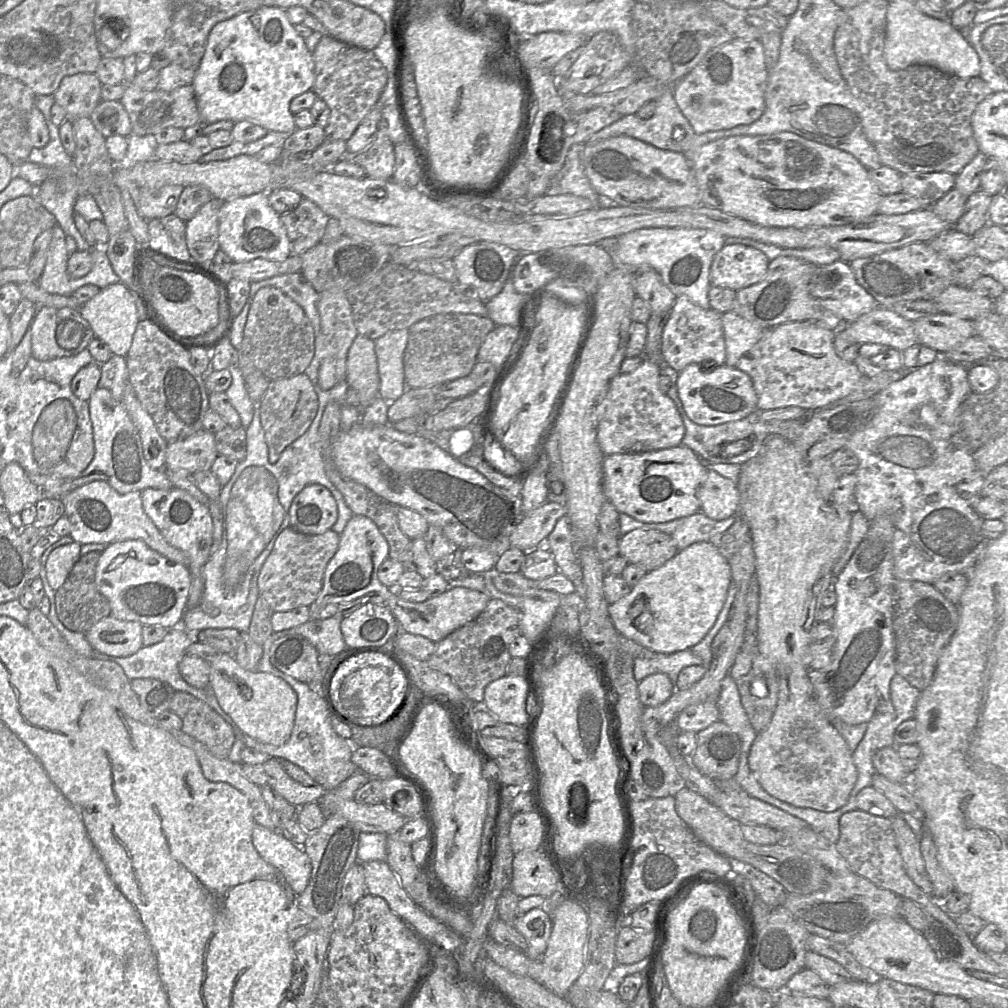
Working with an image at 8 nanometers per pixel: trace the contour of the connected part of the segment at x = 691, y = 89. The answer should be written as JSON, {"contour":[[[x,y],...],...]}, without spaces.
{"contour":[[[734,38],[711,49],[682,79],[673,85],[674,99],[682,114],[697,133],[731,129],[758,120],[765,110],[765,87],[769,70],[760,40]]]}

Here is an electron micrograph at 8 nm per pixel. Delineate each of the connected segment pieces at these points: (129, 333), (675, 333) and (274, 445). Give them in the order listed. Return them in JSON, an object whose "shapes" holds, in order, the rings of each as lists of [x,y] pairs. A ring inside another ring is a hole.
{"shapes":[[[[122,282],[109,285],[99,291],[93,298],[81,305],[79,312],[89,323],[94,338],[105,342],[113,355],[126,357],[131,347],[139,318],[134,298]]],[[[677,297],[668,313],[663,329],[661,346],[661,361],[670,372],[676,374],[687,365],[696,363],[725,364],[726,348],[722,328],[722,315],[712,308],[704,309],[693,303],[687,297]]],[[[303,373],[270,381],[265,394],[259,401],[258,408],[268,447],[269,462],[275,463],[284,449],[309,429],[318,410],[318,398],[311,381]]]]}

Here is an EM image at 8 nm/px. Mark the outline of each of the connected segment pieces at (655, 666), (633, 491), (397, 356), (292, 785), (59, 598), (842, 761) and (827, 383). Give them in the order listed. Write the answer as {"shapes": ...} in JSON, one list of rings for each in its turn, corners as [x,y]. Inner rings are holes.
{"shapes":[[[[691,649],[673,653],[645,650],[642,655],[634,658],[634,678],[640,682],[651,674],[664,673],[676,688],[679,672],[690,665],[702,665],[701,659],[694,655]]],[[[684,445],[640,453],[605,455],[602,462],[602,489],[620,513],[645,523],[661,523],[700,511],[697,490],[709,467]]],[[[408,329],[393,330],[374,341],[380,377],[379,397],[395,402],[406,391],[404,352]]],[[[270,758],[262,764],[241,764],[244,775],[259,787],[269,786],[296,807],[319,801],[327,792],[296,764]]],[[[96,551],[81,555],[63,585],[55,591],[57,616],[71,631],[86,633],[98,621],[111,614],[108,600],[99,592],[95,584],[95,571],[100,555],[101,553]]],[[[793,669],[779,677],[776,709],[769,725],[756,735],[749,754],[749,768],[768,794],[793,806],[833,812],[847,803],[858,775],[853,753],[818,704],[806,669]]],[[[813,321],[765,329],[760,340],[736,364],[752,380],[758,411],[797,406],[813,412],[848,396],[864,375],[854,362],[846,362],[836,354],[835,335],[836,331],[821,328]]]]}

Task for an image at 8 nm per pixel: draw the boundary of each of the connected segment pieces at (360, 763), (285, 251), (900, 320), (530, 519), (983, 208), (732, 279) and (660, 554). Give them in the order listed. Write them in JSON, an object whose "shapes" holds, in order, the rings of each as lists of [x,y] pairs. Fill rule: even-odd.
{"shapes":[[[[359,747],[351,755],[351,761],[370,778],[387,779],[397,776],[397,770],[383,749]]],[[[256,193],[222,204],[218,214],[218,243],[233,262],[248,262],[257,258],[284,261],[292,253],[280,215],[269,204],[267,193]]],[[[878,307],[841,327],[858,344],[877,343],[903,352],[918,344],[912,321],[891,309]]],[[[546,501],[524,514],[509,538],[510,547],[528,552],[545,546],[546,538],[559,518],[566,514],[566,507],[553,501]]],[[[978,189],[965,204],[960,218],[954,224],[953,229],[973,237],[979,230],[989,224],[988,210],[992,197]]],[[[725,244],[712,260],[712,285],[741,290],[760,282],[766,275],[770,260],[760,250],[743,244]]],[[[641,528],[621,535],[618,547],[619,554],[629,563],[639,565],[647,572],[662,566],[679,551],[670,534]]]]}

